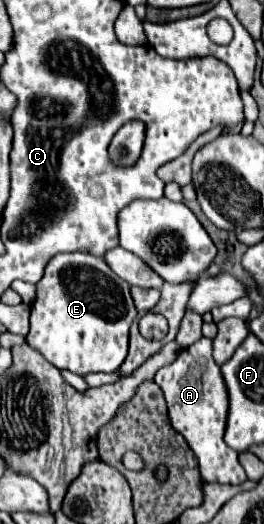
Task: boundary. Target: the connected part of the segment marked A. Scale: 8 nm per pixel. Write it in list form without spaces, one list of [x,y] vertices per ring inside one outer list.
[[[202,337],[194,345],[182,349],[176,361],[164,365],[154,381],[162,389],[168,403],[168,417],[172,429],[180,433],[188,447],[194,451],[200,467],[200,475],[206,483],[240,485],[246,481],[246,473],[238,461],[238,453],[224,443],[226,415],[228,415],[228,393],[220,367],[212,359],[212,339]]]

